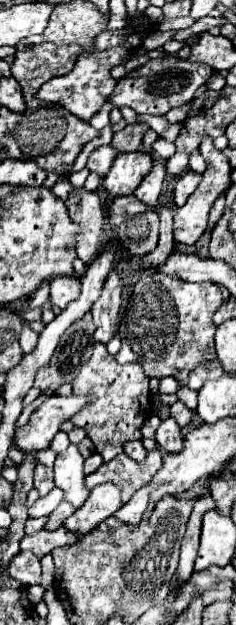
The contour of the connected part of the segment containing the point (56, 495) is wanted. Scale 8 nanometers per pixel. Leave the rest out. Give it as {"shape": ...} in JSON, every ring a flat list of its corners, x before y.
{"shape":[[52,488,50,490,50,494,48,496,44,496,44,498,38,498,36,502,34,502,34,506,30,508,30,512,28,512,28,516,30,518,40,518,40,516,48,516,60,502,62,502,62,490,60,488]]}

